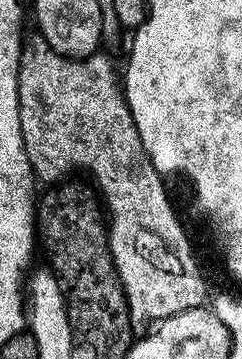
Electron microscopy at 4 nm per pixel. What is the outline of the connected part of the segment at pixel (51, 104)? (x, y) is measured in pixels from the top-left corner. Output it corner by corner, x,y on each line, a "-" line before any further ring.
33,34
30,40
28,37
22,43
17,63
21,137
38,181
46,180
46,185
53,186
64,181
68,172
90,172
93,175
92,183
107,209
109,249
125,291
129,317
134,329
145,330
183,310
202,307
206,303
205,280
201,277
197,256
189,245
189,236
169,201
166,181
155,170
147,150
143,150
139,130
129,103
125,101
118,69
116,72
112,62
101,55
64,56
39,34

